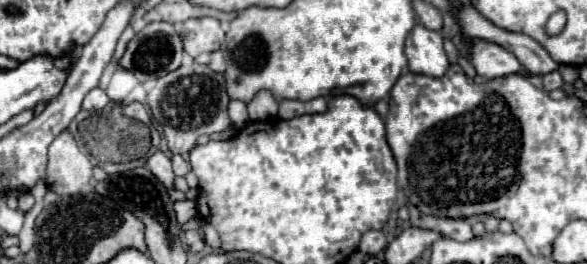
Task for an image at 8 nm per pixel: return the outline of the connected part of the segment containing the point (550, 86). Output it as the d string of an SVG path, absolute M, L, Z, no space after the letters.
M551 72L551 74L545 74L543 76L543 90L551 92L551 90L559 90L565 86L565 80L559 72Z

